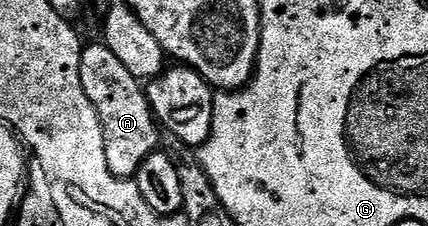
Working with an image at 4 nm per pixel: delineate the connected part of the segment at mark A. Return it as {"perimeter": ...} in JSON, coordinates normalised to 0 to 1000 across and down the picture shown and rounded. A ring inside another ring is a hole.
{"perimeter":[[[236,181],[210,208],[208,195],[192,204],[185,341],[194,412],[203,412],[203,447],[213,447],[236,540],[236,619],[255,761],[271,792],[308,796],[325,730],[334,730],[339,699],[371,650],[371,549],[357,518],[357,487],[348,478],[339,385],[315,341],[306,341],[306,323],[297,323],[287,270],[278,270],[278,252],[269,252],[269,235],[259,235],[259,217]]]}

